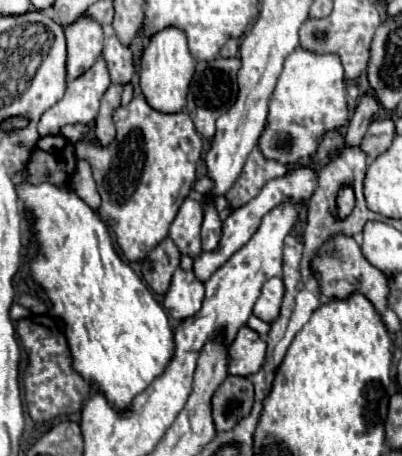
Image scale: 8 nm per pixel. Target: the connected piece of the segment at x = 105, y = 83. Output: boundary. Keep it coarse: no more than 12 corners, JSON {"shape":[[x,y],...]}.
{"shape":[[100,60],[68,82],[60,102],[48,108],[40,136],[66,124],[94,122],[110,86]]}

